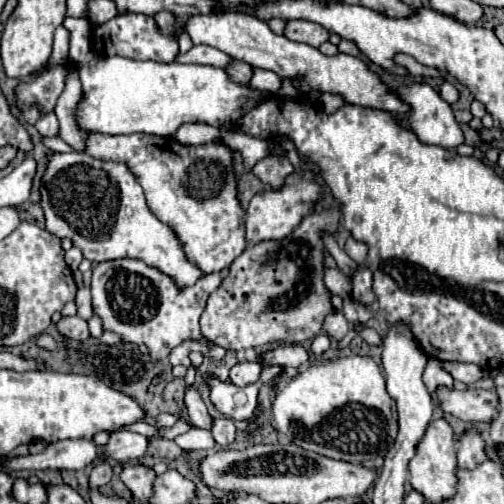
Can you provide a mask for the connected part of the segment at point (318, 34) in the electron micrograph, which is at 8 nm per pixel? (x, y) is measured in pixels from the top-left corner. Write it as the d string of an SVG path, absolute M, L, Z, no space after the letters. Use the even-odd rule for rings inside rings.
M288 20L284 36L294 42L304 42L318 48L322 42L330 38L330 32L324 26L310 20Z

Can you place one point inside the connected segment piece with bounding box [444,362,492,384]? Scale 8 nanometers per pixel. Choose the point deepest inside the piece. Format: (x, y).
(467, 373)

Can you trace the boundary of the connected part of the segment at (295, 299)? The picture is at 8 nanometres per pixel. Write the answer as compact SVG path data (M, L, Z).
M336 204L328 210L312 212L310 216L306 216L300 222L300 226L284 240L260 242L246 248L232 262L230 274L224 278L222 286L214 290L208 298L208 304L200 318L202 336L226 350L246 350L246 348L256 348L270 342L298 344L298 342L312 340L316 334L320 334L324 318L334 312L334 306L330 302L330 292L324 286L326 246L322 240L322 232L336 234L338 224L340 224L340 206Z

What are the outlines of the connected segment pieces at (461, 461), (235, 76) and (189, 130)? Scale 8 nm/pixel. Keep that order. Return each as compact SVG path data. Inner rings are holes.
M468 430L462 438L460 438L460 450L458 450L458 468L466 468L472 470L474 466L482 464L488 456L484 452L486 442L484 438L476 432L476 430Z
M234 60L226 70L228 70L228 74L232 76L232 80L242 82L242 84L248 84L250 78L252 78L252 68L246 66L244 62L238 62L238 60Z
M182 124L176 132L176 140L180 144L204 144L204 142L218 142L220 130L208 124Z

